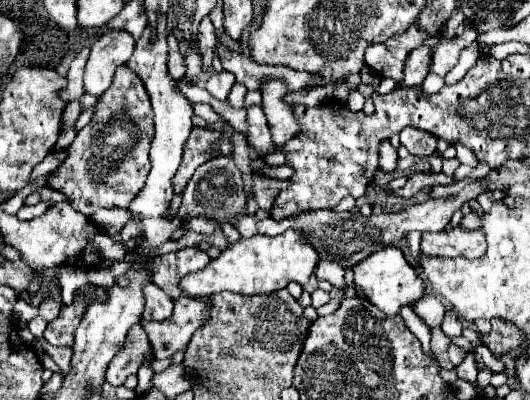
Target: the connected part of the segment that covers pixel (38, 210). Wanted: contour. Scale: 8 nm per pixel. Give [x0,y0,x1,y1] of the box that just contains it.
[18,202,50,220]

